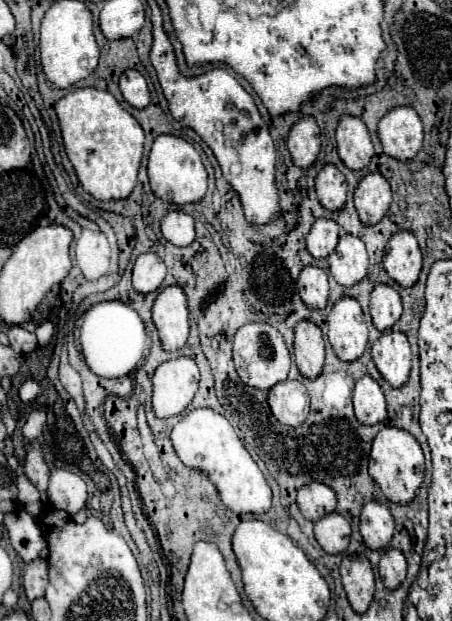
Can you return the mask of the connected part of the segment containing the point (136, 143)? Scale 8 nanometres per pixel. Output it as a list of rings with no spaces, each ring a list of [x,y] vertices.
[[[76,88],[56,102],[64,150],[76,170],[82,188],[96,200],[124,200],[136,186],[142,160],[144,130],[118,100],[104,90]]]

